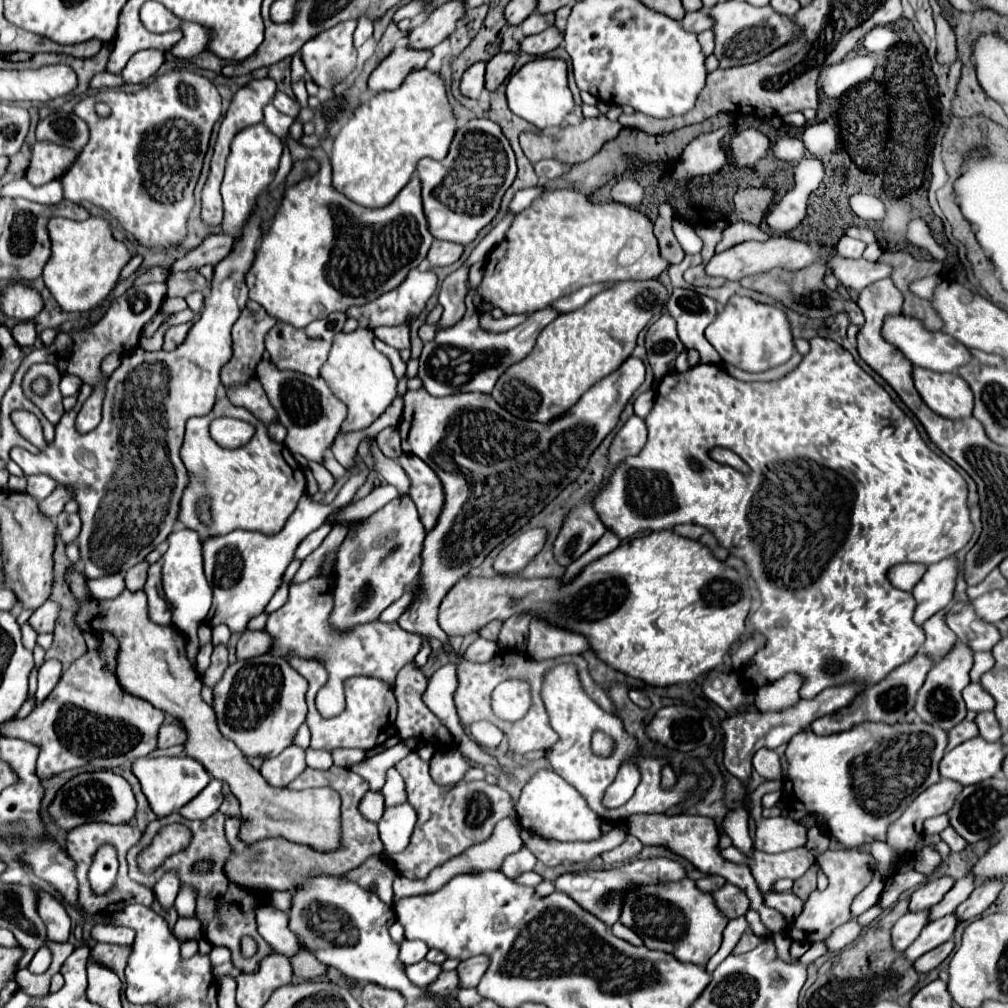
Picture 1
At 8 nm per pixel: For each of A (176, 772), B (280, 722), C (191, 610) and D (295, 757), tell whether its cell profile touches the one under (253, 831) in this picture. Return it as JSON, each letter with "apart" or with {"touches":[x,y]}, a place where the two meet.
{"A":{"touches":[199,763]},"B":{"touches":[225,736]},"C":{"touches":[185,646]},"D":{"touches":[269,781]}}

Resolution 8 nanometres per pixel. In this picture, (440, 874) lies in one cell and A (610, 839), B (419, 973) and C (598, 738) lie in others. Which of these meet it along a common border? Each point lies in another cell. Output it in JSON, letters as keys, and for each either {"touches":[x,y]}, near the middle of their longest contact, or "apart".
{"A":{"touches":[522,838]},"B":"apart","C":"apart"}

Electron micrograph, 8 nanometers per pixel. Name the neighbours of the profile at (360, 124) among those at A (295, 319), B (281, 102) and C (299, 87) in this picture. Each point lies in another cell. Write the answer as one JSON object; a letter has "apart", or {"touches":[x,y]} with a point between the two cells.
{"A":{"touches":[357,202]},"B":"apart","C":"apart"}

